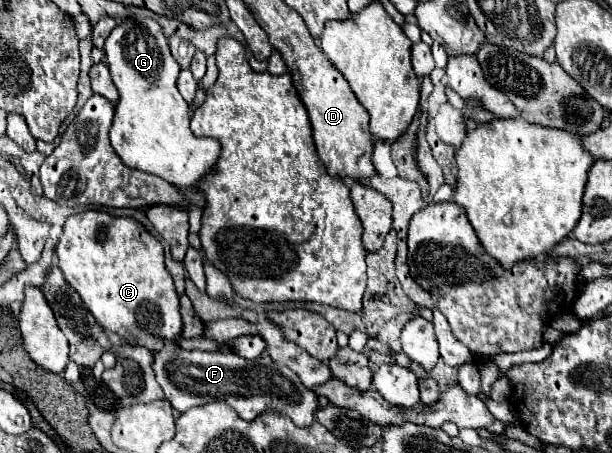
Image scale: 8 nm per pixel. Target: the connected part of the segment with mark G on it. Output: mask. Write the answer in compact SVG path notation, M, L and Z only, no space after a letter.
M127 18L127 20L123 20L123 22L109 34L109 38L107 38L107 42L105 42L105 58L107 58L109 70L111 70L111 78L113 78L115 86L117 86L117 90L119 90L119 102L117 102L117 106L115 106L115 118L113 118L113 124L111 124L111 130L109 130L109 140L111 140L113 150L115 150L117 156L121 158L121 162L125 162L125 166L129 166L129 168L133 168L133 170L141 170L141 172L147 172L147 174L155 174L155 176L163 178L165 182L175 184L177 188L183 188L183 190L185 190L185 188L193 188L193 190L197 190L199 182L201 182L207 174L213 174L215 164L217 164L217 158L219 158L219 154L221 154L221 146L219 146L219 142L213 140L213 138L197 138L197 136L189 130L189 104L183 100L183 96L181 96L179 90L177 90L177 76L179 76L181 68L177 66L175 58L173 58L171 52L169 52L169 44L167 44L167 38L165 38L165 34L163 34L161 26L159 26L155 20L151 20L151 18L141 18L141 20L139 20L139 18Z

